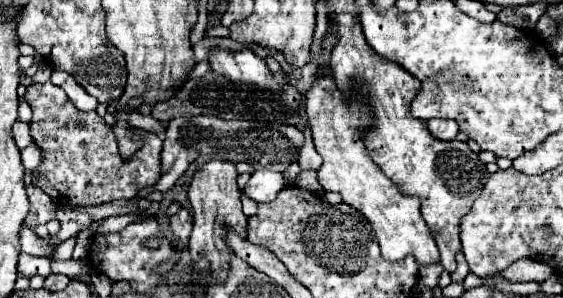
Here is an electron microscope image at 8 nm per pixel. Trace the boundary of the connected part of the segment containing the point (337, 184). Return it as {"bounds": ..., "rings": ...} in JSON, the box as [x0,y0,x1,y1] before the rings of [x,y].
{"bounds":[305,22,439,264],"rings":[[[331,22],[327,34],[321,40],[321,56],[317,60],[319,74],[313,86],[309,88],[305,102],[313,144],[323,158],[323,166],[317,172],[319,184],[329,192],[341,194],[345,204],[365,214],[365,218],[373,224],[373,232],[377,236],[385,260],[393,262],[405,258],[407,254],[413,254],[419,264],[439,262],[439,250],[435,246],[433,234],[419,212],[419,198],[405,196],[371,160],[365,144],[361,142],[361,128],[365,126],[365,122],[369,122],[369,114],[365,114],[365,102],[345,102],[345,98],[341,98],[341,90],[333,86],[333,78],[327,65],[337,41]]]}

